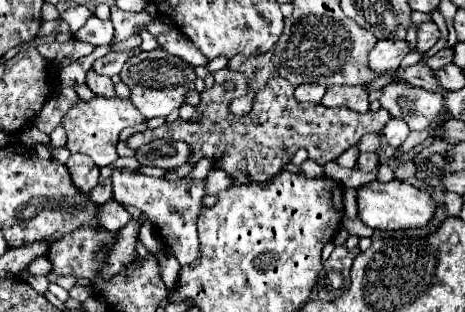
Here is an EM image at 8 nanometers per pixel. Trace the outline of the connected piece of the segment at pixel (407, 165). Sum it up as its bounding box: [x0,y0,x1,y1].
[394,162,414,180]

